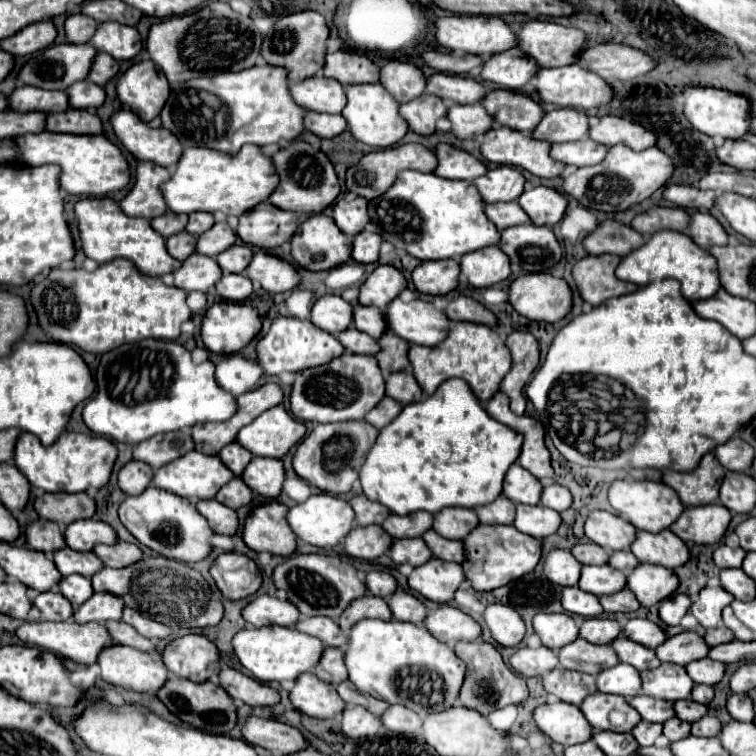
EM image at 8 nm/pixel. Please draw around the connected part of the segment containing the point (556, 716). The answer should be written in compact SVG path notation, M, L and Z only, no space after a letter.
M546 702L538 706L532 714L534 724L554 742L570 746L590 740L590 724L578 706L566 702Z

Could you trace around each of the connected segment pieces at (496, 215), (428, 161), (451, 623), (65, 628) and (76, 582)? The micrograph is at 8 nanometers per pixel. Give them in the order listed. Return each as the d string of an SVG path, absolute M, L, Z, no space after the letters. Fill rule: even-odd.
M500 202L500 204L484 204L484 212L488 220L498 228L504 230L514 224L528 222L528 214L516 202Z
M400 144L400 146L392 146L392 148L370 152L364 158L360 158L358 164L350 166L350 170L346 170L346 188L350 192L354 192L356 196L372 200L372 198L384 194L394 184L396 174L400 170L432 172L434 168L436 168L436 156L434 156L432 150L424 148L422 144Z
M440 604L436 610L430 610L424 620L424 626L434 638L442 640L444 644L480 638L478 622L450 604Z
M46 620L24 622L16 630L16 636L28 646L38 646L38 648L46 648L50 652L58 652L58 656L78 662L78 664L94 664L98 652L110 644L108 630L98 622L88 622L86 626L76 624L74 620L70 620L70 622L46 622Z
M70 574L70 576L60 578L58 588L64 594L64 598L68 598L72 602L74 608L78 608L84 600L88 600L94 594L90 580L82 578L80 574Z

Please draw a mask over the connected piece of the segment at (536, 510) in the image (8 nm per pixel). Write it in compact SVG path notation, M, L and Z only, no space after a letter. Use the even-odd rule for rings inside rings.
M516 504L516 518L514 518L516 530L536 538L546 538L554 534L558 526L560 526L560 514L556 510L544 508L540 504L536 506Z

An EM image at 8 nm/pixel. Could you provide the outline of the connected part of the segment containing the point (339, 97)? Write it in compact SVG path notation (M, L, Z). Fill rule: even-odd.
M322 74L304 78L302 82L296 82L296 84L290 84L288 90L290 90L290 96L294 98L294 102L298 106L302 106L304 110L340 114L346 104L344 88L340 86L340 82L326 78Z

